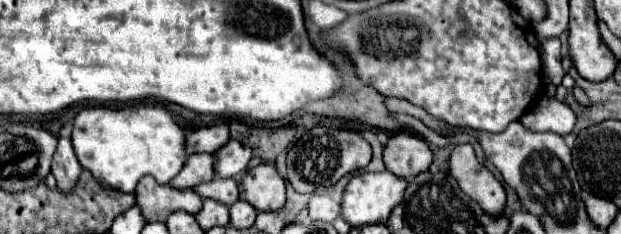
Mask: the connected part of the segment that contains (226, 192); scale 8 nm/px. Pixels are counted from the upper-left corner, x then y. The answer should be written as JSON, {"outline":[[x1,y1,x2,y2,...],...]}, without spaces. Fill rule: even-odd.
{"outline":[[214,176,212,182,204,182,200,186,194,188,196,194,200,194,202,198,214,198,226,206,234,204,240,198,240,190,238,190,238,182,232,178,220,178]]}

